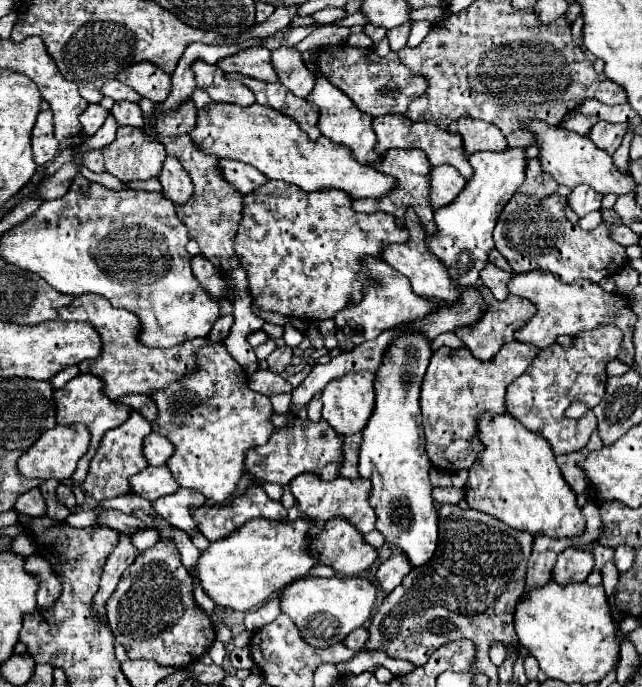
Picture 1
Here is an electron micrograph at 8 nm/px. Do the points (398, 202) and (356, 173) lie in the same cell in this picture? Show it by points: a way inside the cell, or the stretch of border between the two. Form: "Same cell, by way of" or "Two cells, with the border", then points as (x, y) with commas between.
Two cells, with the border (353, 201), (359, 199), (383, 199), (384, 196), (389, 195), (395, 189), (397, 184), (396, 177), (378, 172), (372, 165)

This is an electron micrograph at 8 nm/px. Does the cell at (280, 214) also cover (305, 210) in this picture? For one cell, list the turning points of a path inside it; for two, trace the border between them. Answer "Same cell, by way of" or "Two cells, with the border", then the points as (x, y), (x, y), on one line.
Same cell, by way of (281, 213)

